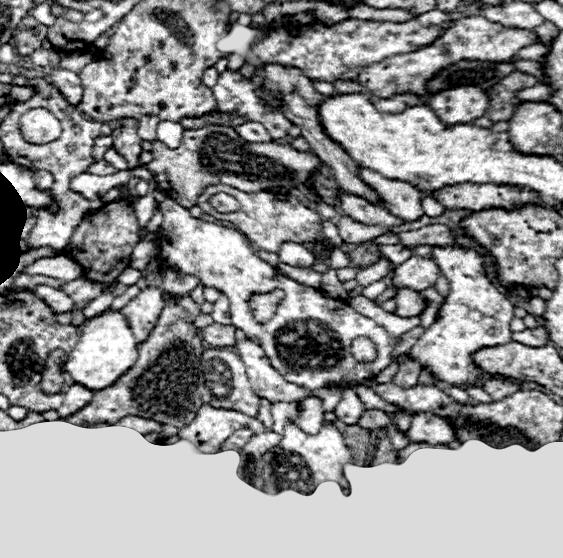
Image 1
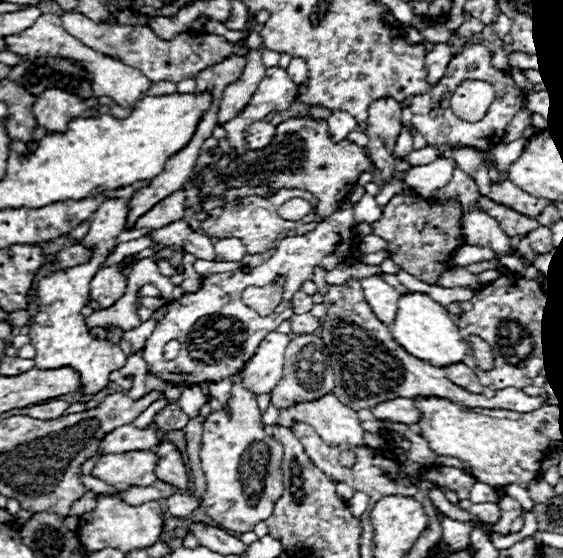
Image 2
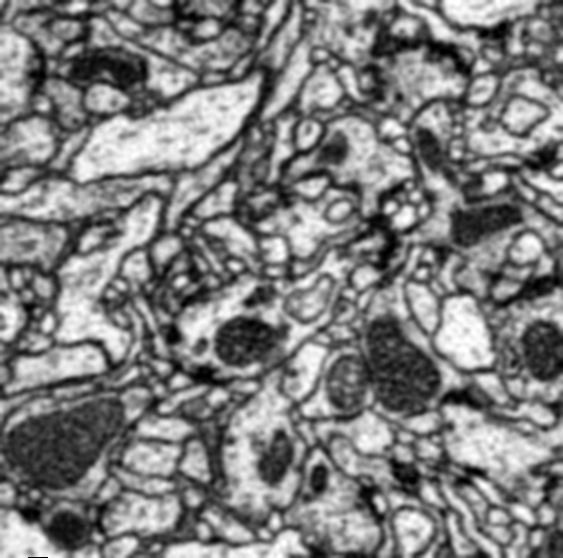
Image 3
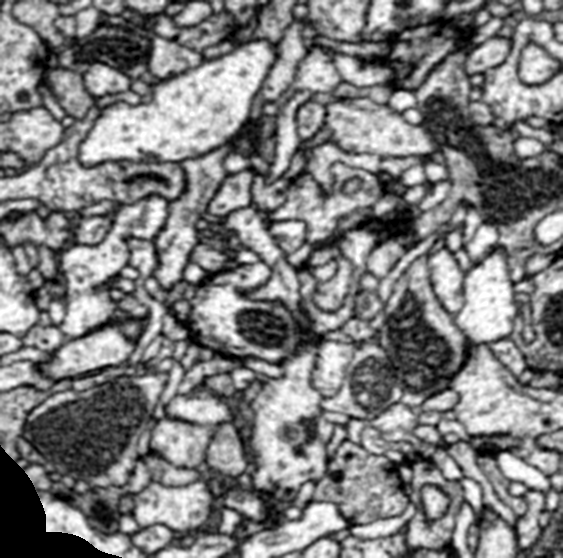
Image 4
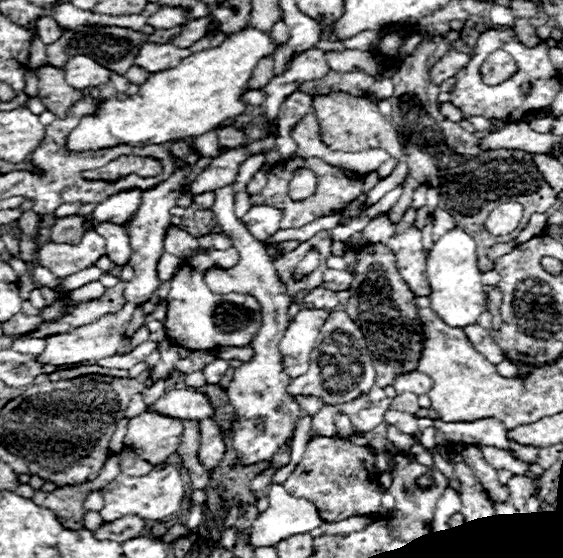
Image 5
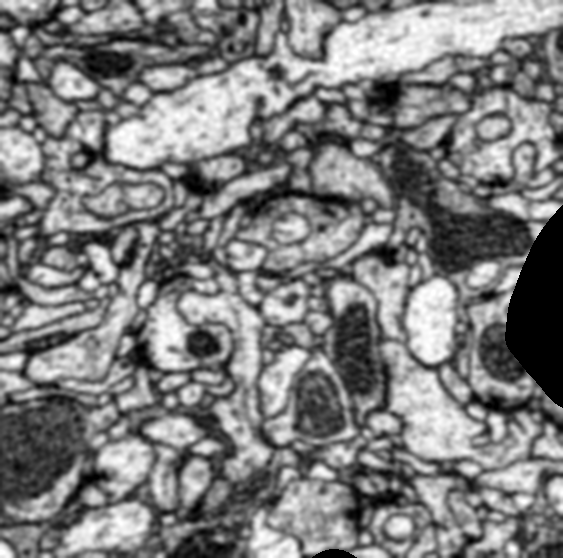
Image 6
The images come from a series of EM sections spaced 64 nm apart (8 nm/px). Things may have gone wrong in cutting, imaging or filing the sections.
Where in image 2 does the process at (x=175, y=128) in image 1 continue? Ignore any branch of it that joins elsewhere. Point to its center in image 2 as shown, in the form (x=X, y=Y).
(x=341, y=125)

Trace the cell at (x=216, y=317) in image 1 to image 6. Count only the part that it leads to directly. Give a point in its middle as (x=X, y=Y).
(x=321, y=323)

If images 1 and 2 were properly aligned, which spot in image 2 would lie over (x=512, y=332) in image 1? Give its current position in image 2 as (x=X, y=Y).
(x=34, y=360)

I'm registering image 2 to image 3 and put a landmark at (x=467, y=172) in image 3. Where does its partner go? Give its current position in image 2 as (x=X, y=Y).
(x=420, y=161)

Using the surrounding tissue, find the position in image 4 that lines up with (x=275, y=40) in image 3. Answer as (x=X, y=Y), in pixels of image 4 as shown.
(x=267, y=21)

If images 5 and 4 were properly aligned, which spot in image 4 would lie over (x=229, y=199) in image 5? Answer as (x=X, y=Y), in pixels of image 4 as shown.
(x=254, y=216)

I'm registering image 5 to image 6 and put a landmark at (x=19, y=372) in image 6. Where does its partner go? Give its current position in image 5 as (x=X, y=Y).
(x=48, y=355)

